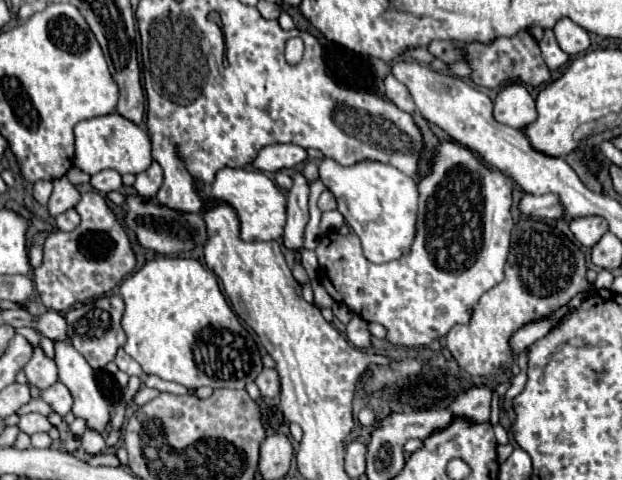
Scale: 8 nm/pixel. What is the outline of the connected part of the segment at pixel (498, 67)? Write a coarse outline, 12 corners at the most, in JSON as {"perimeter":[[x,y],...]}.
{"perimeter":[[530,29],[470,41],[470,81],[538,87],[550,77]]}

